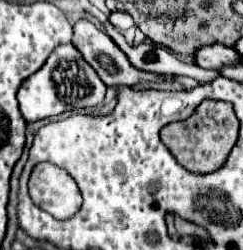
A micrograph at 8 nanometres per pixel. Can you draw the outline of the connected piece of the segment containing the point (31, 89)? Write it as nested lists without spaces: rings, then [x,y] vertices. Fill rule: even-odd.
[[[71,42],[57,46],[47,62],[31,74],[19,88],[17,100],[19,100],[19,110],[27,122],[43,120],[49,116],[59,116],[67,110],[77,110],[77,108],[93,108],[103,102],[107,86],[101,82],[97,72],[85,62],[81,52],[73,48]]]

